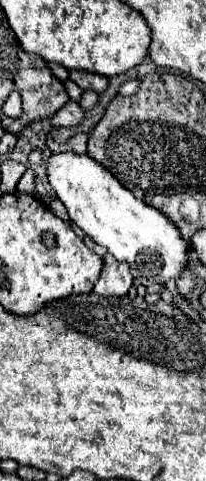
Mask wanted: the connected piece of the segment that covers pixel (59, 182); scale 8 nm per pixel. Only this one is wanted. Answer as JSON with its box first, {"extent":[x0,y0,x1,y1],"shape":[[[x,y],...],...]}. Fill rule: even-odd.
{"extent":[47,151,189,285],"shape":[[[73,151],[53,153],[47,159],[47,179],[57,199],[65,205],[71,221],[95,243],[107,247],[117,261],[127,261],[133,277],[141,285],[167,283],[169,279],[181,277],[187,269],[189,245],[181,239],[179,229],[163,213],[127,191],[111,171],[95,163],[95,159]]]}

